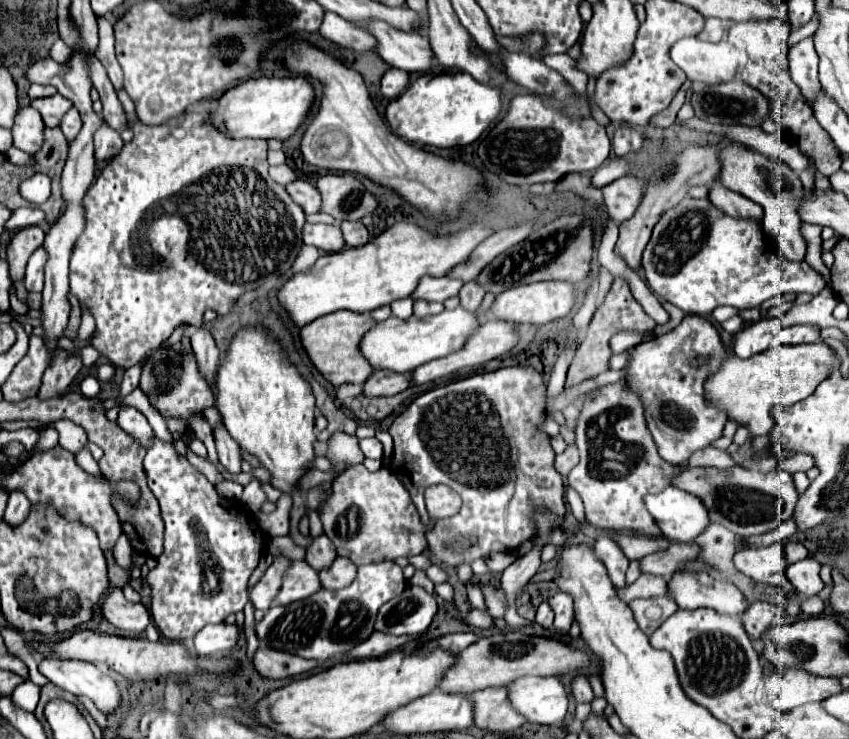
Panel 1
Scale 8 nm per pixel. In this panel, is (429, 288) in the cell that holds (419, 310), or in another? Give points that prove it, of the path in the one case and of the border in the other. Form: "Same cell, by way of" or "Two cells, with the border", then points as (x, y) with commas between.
Two cells, with the border (415, 301), (417, 299), (428, 299), (430, 302), (436, 301), (444, 303)

